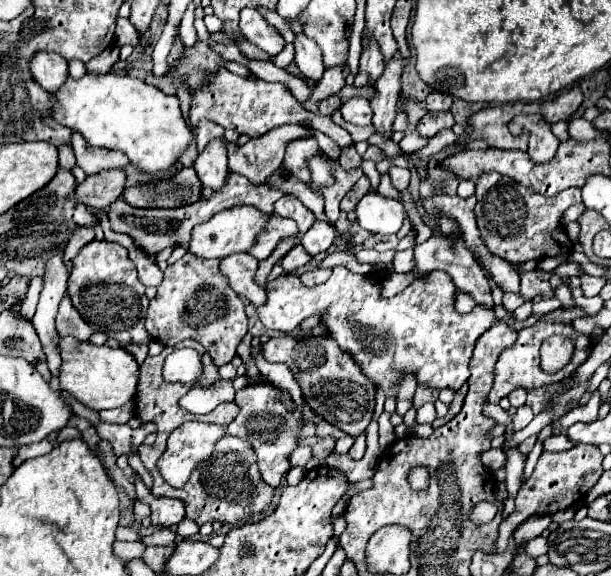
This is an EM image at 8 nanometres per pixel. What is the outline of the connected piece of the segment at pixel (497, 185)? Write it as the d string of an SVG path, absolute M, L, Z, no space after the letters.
M497 172L481 174L475 186L477 186L475 216L481 230L481 238L491 254L501 256L503 260L509 262L527 262L527 260L559 256L573 249L572 241L561 226L561 214L569 206L581 202L579 188L573 190L569 188L553 198L545 198L537 192L531 192L527 186L519 184L517 180L501 176Z

